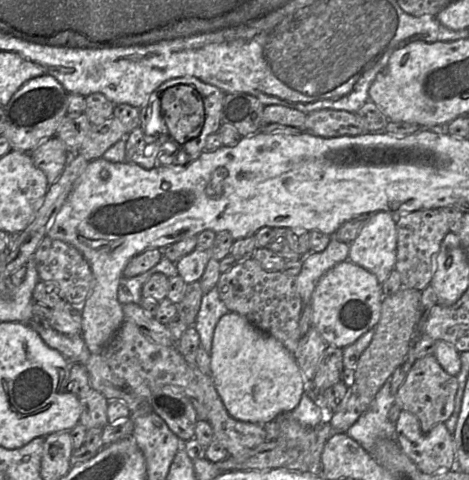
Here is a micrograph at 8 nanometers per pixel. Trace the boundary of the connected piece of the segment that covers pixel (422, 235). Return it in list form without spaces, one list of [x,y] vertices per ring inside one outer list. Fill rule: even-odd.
[[[419,209],[398,218],[395,269],[400,274],[403,286],[422,291],[430,284],[441,242],[449,231],[441,209]]]

